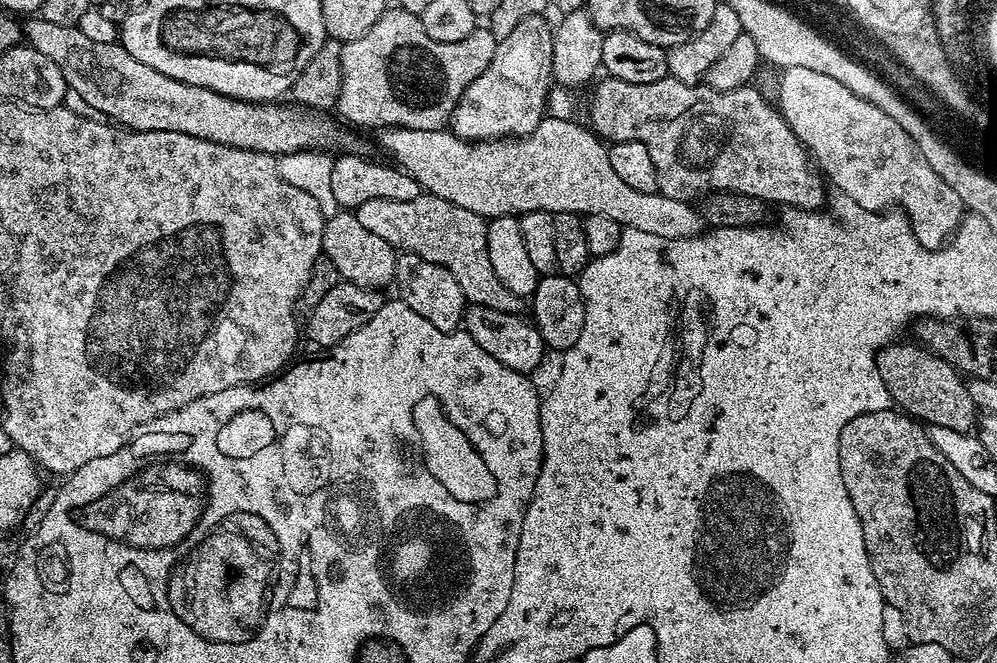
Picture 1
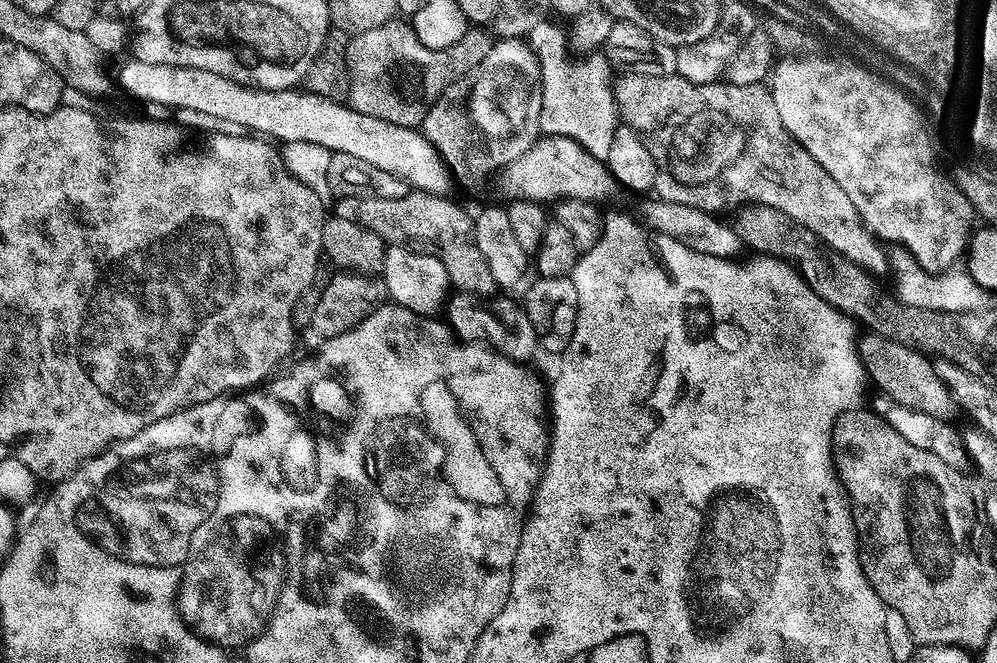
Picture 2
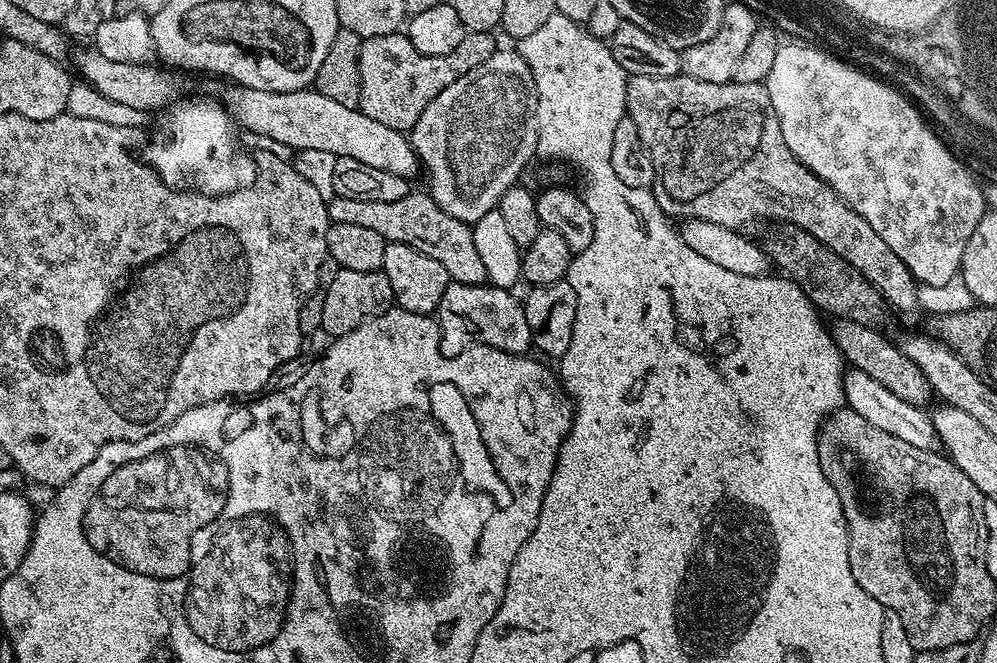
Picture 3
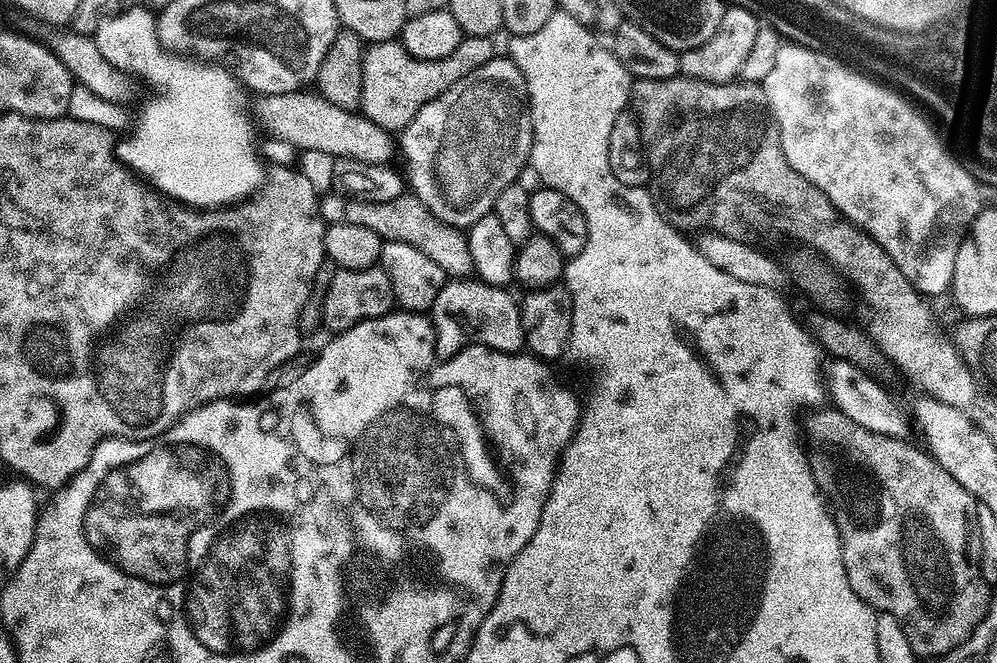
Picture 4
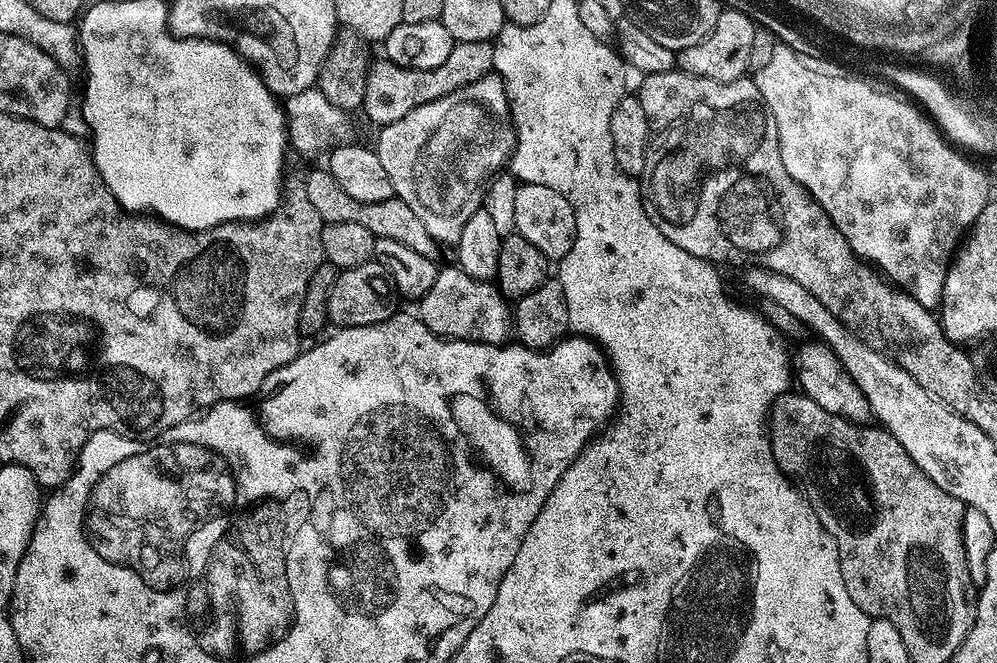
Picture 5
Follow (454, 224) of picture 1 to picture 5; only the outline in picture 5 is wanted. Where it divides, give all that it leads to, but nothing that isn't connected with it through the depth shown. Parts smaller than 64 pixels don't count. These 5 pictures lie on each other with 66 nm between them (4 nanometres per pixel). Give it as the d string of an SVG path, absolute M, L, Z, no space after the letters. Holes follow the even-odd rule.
M326 170L310 173L308 177L303 177L302 183L306 190L306 198L310 198L314 210L318 210L320 219L325 224L358 222L366 226L366 230L370 230L370 234L374 234L377 240L394 238L394 242L402 242L410 246L410 250L425 251L424 243L429 243L430 240L428 231L422 218L418 218L418 214L414 214L414 210L410 210L406 202L395 198L386 202L370 202L369 204L358 202L358 198L350 198L350 194L346 194L346 190L342 190L342 186L338 186L338 182L334 182L334 178Z

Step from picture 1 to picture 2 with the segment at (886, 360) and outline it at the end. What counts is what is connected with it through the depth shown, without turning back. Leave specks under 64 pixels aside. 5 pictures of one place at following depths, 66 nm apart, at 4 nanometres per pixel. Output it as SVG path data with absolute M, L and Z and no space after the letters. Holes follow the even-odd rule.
M873 332L865 333L858 341L860 360L863 363L867 379L881 391L888 400L896 401L907 409L919 410L930 417L951 421L957 415L956 400L947 385L939 378L936 364L923 352L894 343Z

